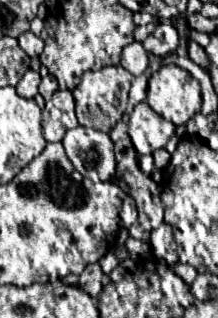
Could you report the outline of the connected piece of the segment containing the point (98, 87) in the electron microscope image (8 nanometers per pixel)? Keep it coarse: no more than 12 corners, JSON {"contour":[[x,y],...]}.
{"contour":[[84,73],[72,91],[78,123],[108,133],[128,107],[134,75]]}

